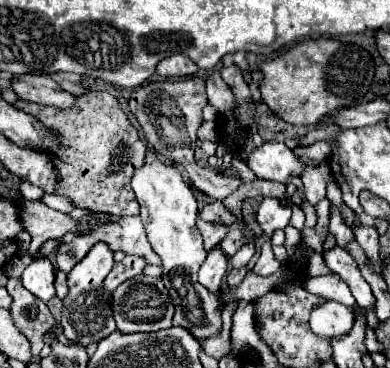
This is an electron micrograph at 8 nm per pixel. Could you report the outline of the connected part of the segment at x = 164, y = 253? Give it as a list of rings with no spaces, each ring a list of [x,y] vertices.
[[[154,158],[144,166],[136,168],[130,184],[140,204],[140,218],[146,228],[148,240],[164,264],[162,280],[176,308],[174,324],[190,330],[192,336],[196,336],[198,340],[216,336],[222,326],[222,306],[218,302],[218,294],[208,294],[208,290],[204,290],[196,278],[200,270],[200,260],[206,258],[206,252],[200,232],[196,230],[198,202],[192,188],[184,182],[180,170],[174,164],[166,164],[160,158]]]

